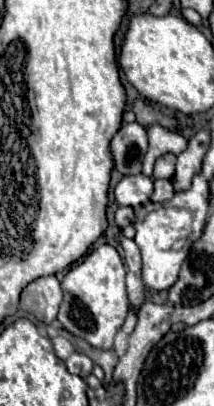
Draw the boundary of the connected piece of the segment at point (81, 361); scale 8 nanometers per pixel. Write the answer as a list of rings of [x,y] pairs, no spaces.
[[[74,353],[72,357],[66,359],[66,367],[70,373],[74,375],[80,375],[82,379],[86,379],[90,373],[92,373],[92,367],[94,363],[84,355],[84,353]]]

